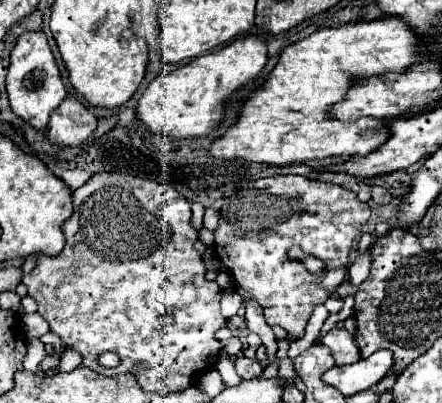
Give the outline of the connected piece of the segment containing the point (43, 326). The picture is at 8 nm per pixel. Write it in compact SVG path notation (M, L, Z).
M25 314L21 318L21 328L23 336L28 340L41 338L43 334L49 332L49 324L41 314Z

